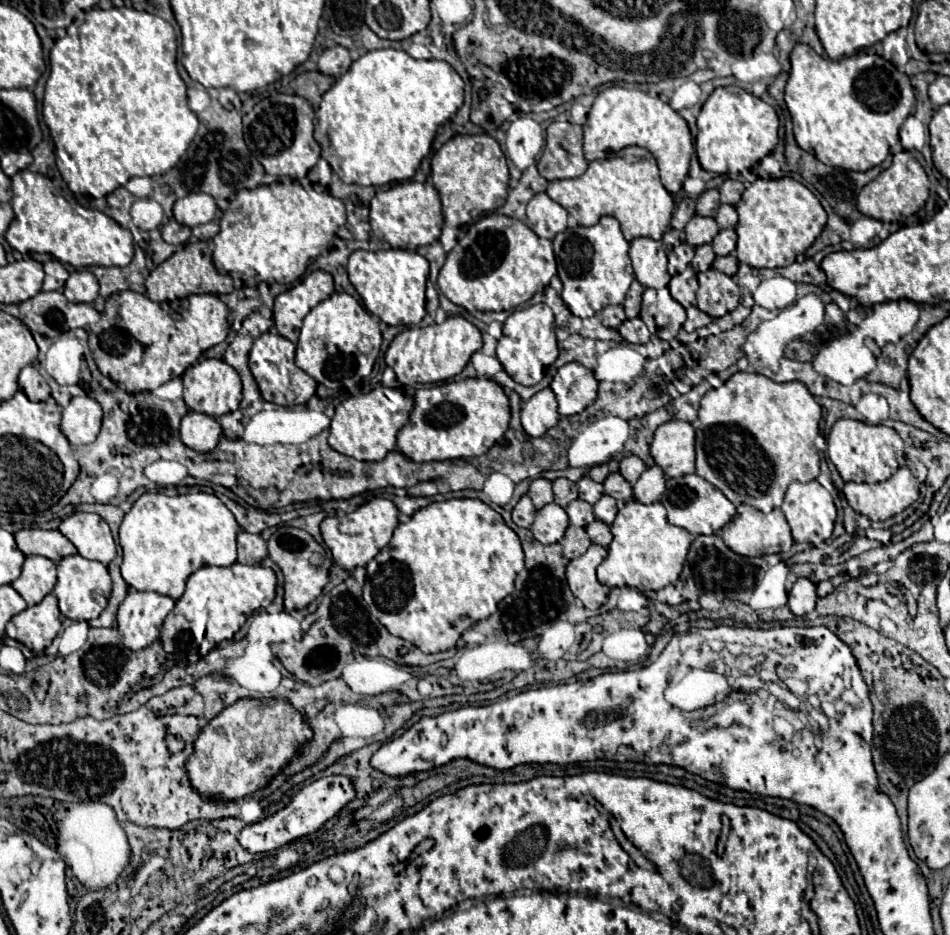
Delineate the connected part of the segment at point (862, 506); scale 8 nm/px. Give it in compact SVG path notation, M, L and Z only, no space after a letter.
M902 466L892 478L876 484L846 482L844 496L848 504L870 520L886 520L908 508L918 496L918 482L912 472Z

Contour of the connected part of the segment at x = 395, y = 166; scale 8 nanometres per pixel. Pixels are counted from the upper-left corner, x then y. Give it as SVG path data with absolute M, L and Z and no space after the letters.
M394 48L366 52L364 56L354 60L352 66L348 68L348 72L344 76L340 76L332 84L332 88L322 96L320 108L316 110L316 140L318 140L318 144L321 146L321 157L328 162L333 172L346 184L384 186L384 184L392 184L392 182L410 180L414 176L416 168L420 166L422 158L430 152L430 146L432 146L432 140L436 136L438 126L444 124L450 116L456 114L456 110L462 106L462 100L464 100L464 82L462 82L462 78L456 74L456 70L448 62L442 62L442 60L416 60L416 58L408 56L404 50L394 50Z

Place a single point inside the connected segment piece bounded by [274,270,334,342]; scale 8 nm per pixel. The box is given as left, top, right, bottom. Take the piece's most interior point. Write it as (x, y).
(291, 306)

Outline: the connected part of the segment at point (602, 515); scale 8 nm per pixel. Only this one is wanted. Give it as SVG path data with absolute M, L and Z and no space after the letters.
M604 494L596 504L594 504L594 514L598 520L606 522L606 524L612 524L614 518L616 518L616 500L608 494Z

